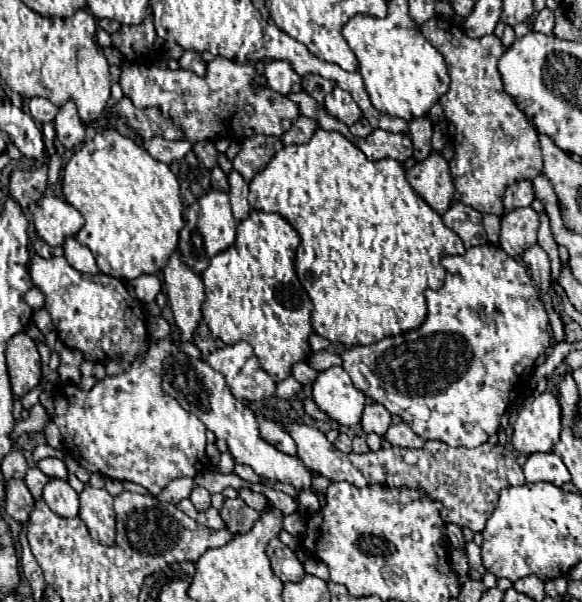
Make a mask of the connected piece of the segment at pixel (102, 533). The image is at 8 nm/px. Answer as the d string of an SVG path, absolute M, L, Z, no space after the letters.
M85 485L85 491L79 495L81 499L81 511L79 517L85 521L89 535L97 539L103 545L115 545L115 511L113 511L113 497L105 489L95 489L91 485Z

